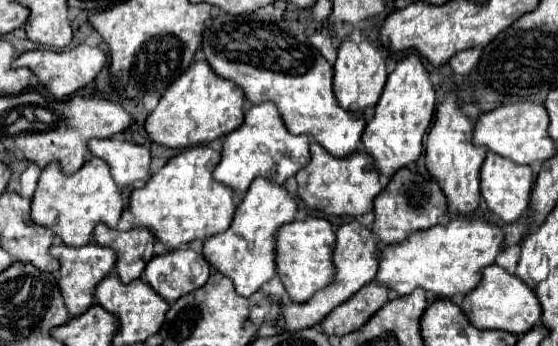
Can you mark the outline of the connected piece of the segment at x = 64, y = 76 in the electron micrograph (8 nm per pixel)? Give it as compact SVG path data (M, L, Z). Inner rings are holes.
M78 45L74 49L62 49L62 51L36 49L36 51L26 51L26 53L18 55L18 59L16 59L16 65L32 69L34 75L40 79L40 83L56 99L66 99L66 97L74 95L78 89L90 85L98 77L98 73L106 67L106 63L108 63L106 51L100 47L88 47L88 45Z

